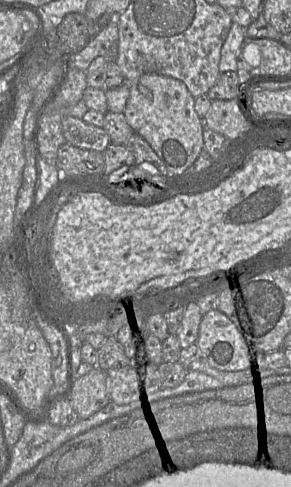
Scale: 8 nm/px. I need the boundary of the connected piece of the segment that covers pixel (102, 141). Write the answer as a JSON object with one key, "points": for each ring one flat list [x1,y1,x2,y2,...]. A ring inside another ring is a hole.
{"points":[[68,115,63,118,61,126,66,142,81,149,104,152,111,144,103,127,85,123,81,118]]}

